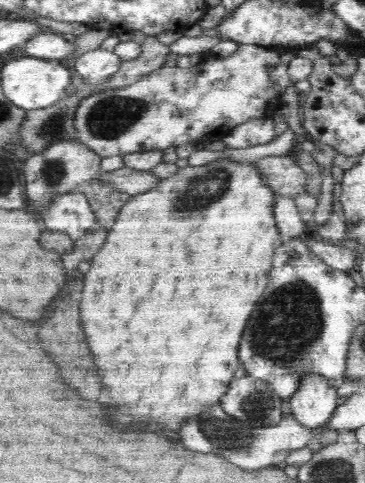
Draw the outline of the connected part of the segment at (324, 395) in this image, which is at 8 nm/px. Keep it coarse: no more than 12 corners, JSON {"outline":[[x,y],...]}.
{"outline":[[307,374],[287,400],[309,429],[324,427],[340,403],[329,380]]}

